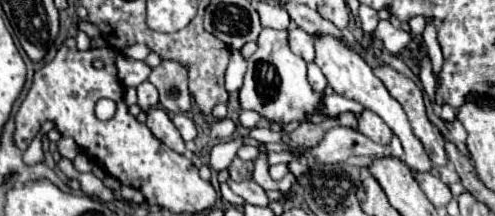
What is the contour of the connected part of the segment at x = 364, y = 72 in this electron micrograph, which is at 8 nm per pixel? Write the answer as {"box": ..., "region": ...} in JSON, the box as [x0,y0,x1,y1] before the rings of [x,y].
{"box":[315,36,435,172],"region":[[[321,36],[315,40],[315,64],[323,70],[325,78],[329,80],[329,86],[339,94],[345,96],[349,100],[355,100],[359,104],[363,104],[363,108],[373,110],[375,114],[379,114],[385,124],[393,130],[393,134],[401,140],[403,150],[405,150],[405,162],[409,168],[417,170],[417,172],[431,172],[435,168],[435,164],[431,162],[429,154],[425,152],[421,140],[413,134],[409,118],[405,114],[405,110],[401,108],[401,104],[387,92],[387,88],[383,86],[383,82],[373,74],[373,70],[369,70],[369,64],[359,56],[353,54],[353,50],[349,50],[347,46],[343,46],[341,42],[337,42],[337,38],[333,36]]]}

